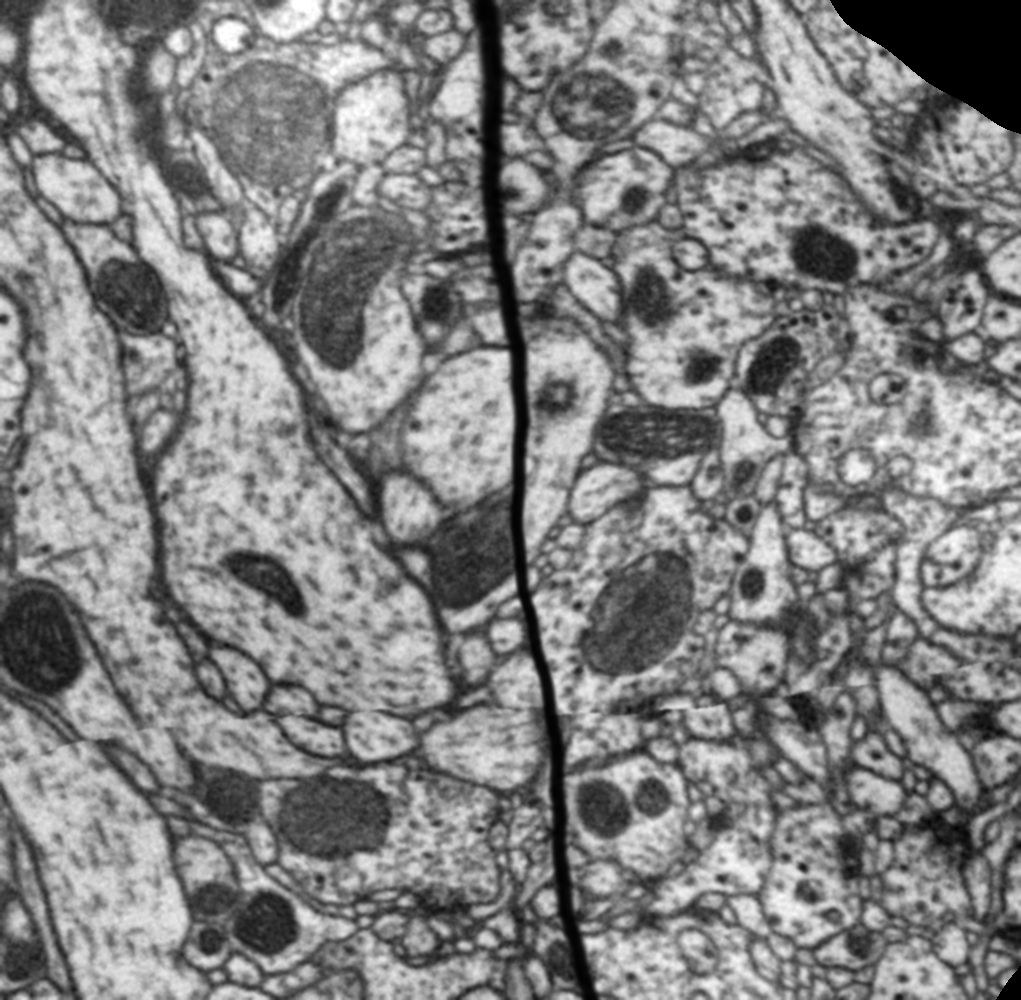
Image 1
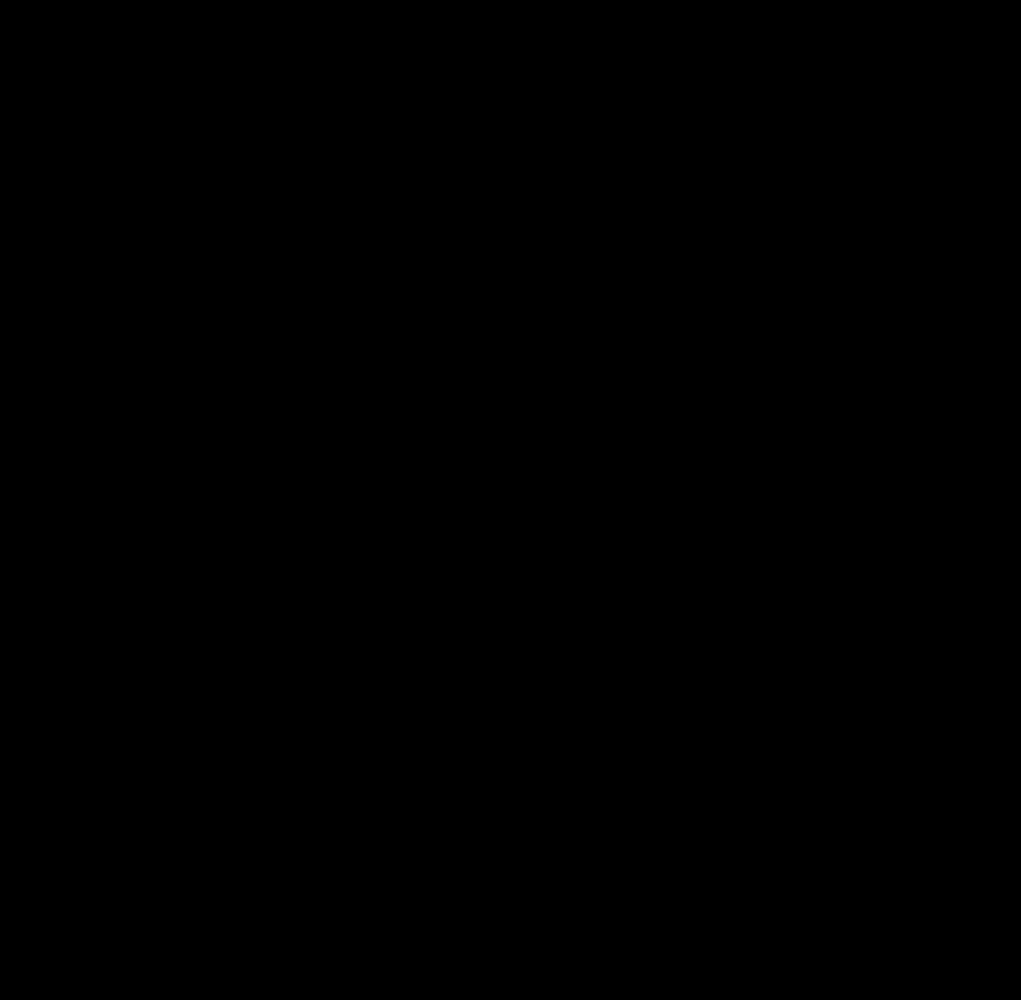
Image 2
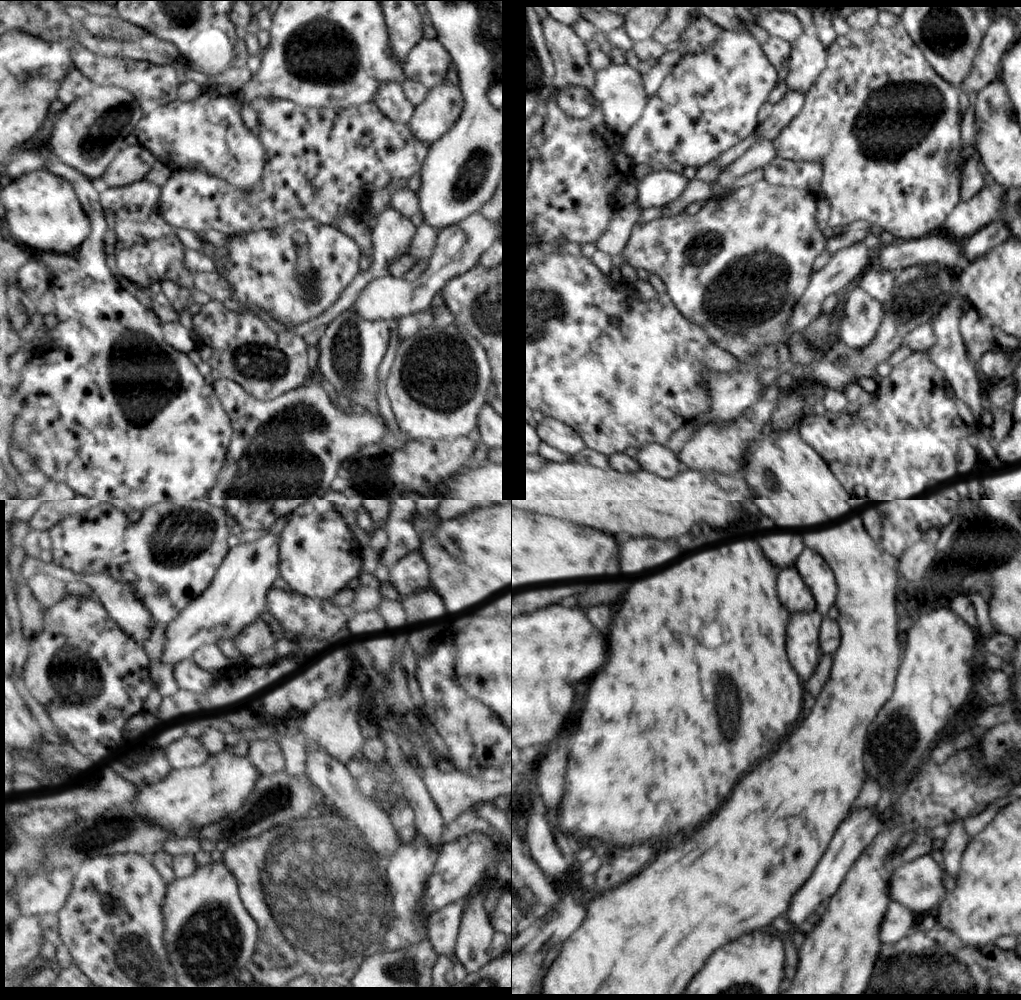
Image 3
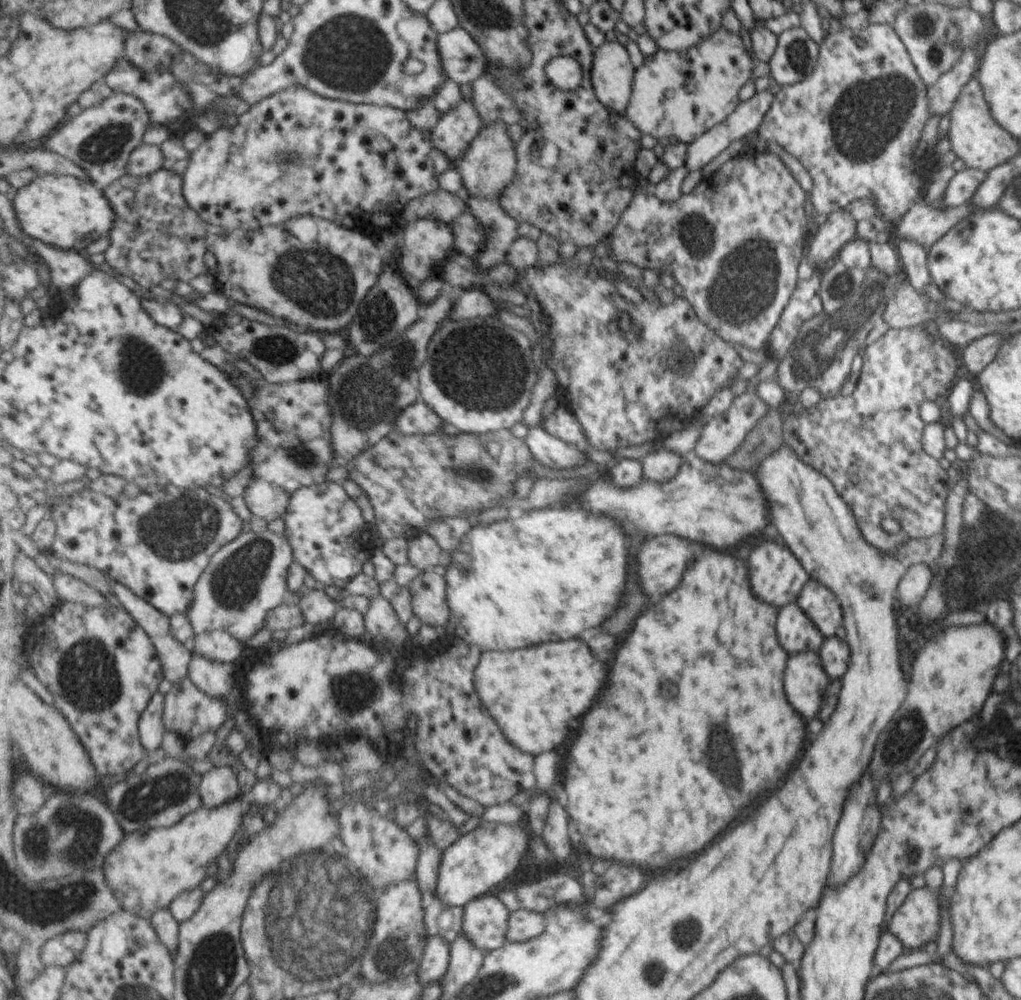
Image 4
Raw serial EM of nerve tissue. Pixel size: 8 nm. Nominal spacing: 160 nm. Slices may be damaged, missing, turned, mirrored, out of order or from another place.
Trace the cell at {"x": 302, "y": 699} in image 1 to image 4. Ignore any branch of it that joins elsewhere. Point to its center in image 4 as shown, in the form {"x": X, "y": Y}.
{"x": 796, "y": 631}

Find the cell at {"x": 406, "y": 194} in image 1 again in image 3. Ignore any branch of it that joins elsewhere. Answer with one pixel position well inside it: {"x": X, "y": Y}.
{"x": 342, "y": 789}

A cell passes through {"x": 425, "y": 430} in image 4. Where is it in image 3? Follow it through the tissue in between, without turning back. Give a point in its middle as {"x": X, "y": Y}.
{"x": 283, "y": 455}

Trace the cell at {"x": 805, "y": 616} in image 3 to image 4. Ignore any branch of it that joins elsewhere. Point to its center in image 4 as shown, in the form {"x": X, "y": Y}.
{"x": 807, "y": 683}

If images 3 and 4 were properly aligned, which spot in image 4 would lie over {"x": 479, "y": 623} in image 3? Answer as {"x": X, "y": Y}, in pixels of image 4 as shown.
{"x": 476, "y": 649}

